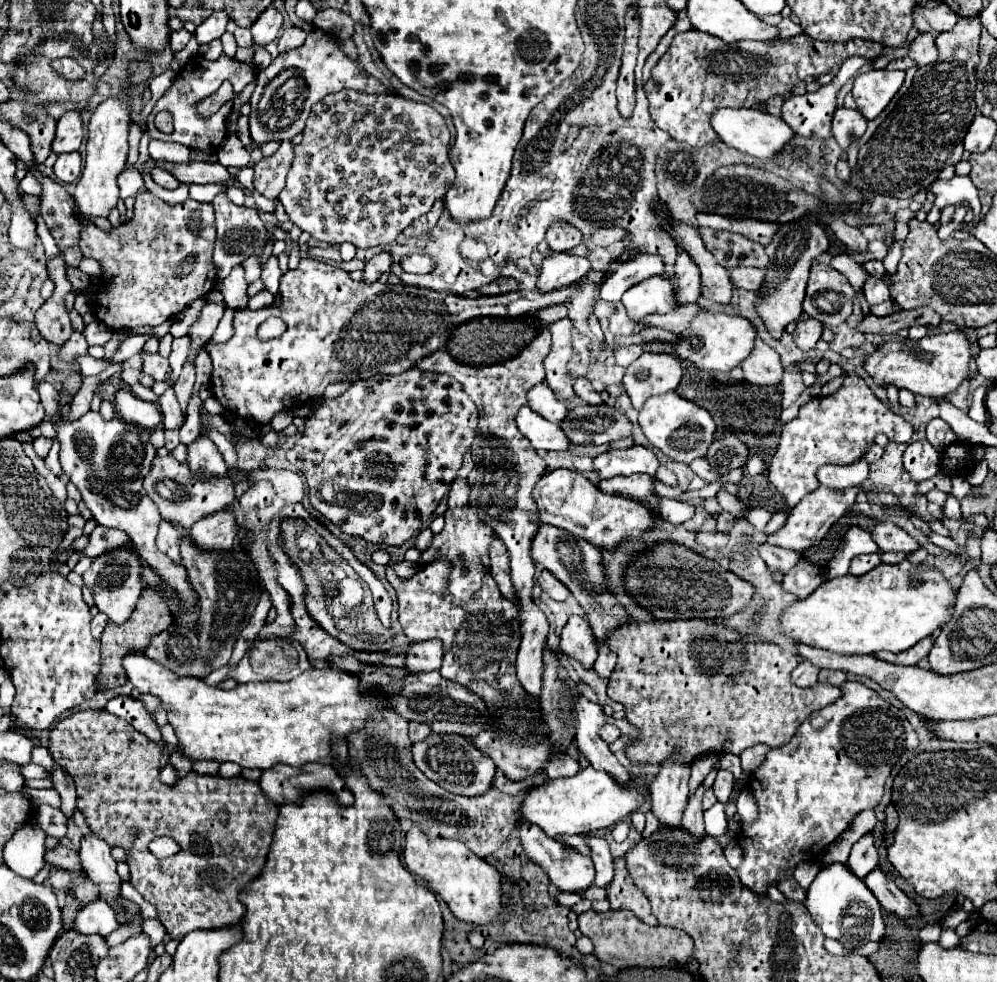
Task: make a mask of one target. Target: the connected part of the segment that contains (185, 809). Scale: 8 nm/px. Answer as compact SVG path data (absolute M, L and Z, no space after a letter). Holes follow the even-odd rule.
M80 710L60 720L50 730L48 748L58 766L66 768L72 776L78 790L78 808L86 814L92 832L110 846L126 850L132 886L158 910L158 918L172 938L182 938L198 928L232 926L240 920L246 906L238 896L262 872L278 820L278 804L262 792L258 782L244 780L242 776L224 778L220 774L198 774L192 770L172 786L162 784L160 760L166 744L162 740L148 740L126 720L116 718L106 710ZM220 810L226 810L228 822L218 818ZM158 836L172 838L180 846L180 852L158 860L148 850L148 844Z

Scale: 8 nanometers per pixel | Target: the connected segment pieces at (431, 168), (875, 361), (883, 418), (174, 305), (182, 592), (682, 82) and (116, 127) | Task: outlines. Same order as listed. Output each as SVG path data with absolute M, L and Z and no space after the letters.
M342 90L336 94L326 96L324 100L320 100L318 104L314 104L308 120L306 120L306 128L304 128L304 138L302 142L296 146L294 150L294 162L290 166L288 178L286 178L286 186L280 192L280 202L286 208L288 218L304 232L308 232L312 238L316 240L324 240L332 246L336 244L344 244L344 242L352 242L356 248L370 248L370 246L378 246L378 244L388 244L392 240L396 240L396 236L418 216L426 214L432 204L436 200L442 200L444 194L448 192L448 188L454 182L454 168L448 160L448 144L450 144L450 132L444 124L444 118L428 104L422 102L414 102L408 100L404 96L398 94L364 94L364 92L354 92L354 90Z
M964 330L948 332L948 334L936 334L936 336L924 336L922 340L904 340L904 342L888 342L878 348L876 354L864 358L864 368L866 372L874 378L876 384L888 386L894 384L896 388L908 388L914 394L930 396L930 398L942 398L948 392L956 390L962 380L970 376L970 360L972 360L972 342Z
M850 374L834 394L812 398L800 408L794 420L784 424L778 450L768 468L768 478L784 496L786 512L790 512L806 494L818 488L816 472L820 466L850 466L858 462L877 434L886 435L890 442L907 443L913 432L913 426L880 402L860 376Z
M146 190L136 196L134 218L122 224L120 228L114 228L112 232L102 232L98 226L86 224L80 236L80 250L84 256L98 258L100 264L106 268L102 284L104 294L100 294L98 302L94 302L96 316L112 330L140 328L140 326L156 328L162 322L166 322L170 316L182 312L194 300L204 298L214 288L214 280L218 278L216 266L212 262L214 240L216 240L216 228L214 228L212 204L188 198L184 204L170 206Z
M40 382L38 392L46 416L54 420L58 430L60 464L70 482L80 490L82 500L92 510L98 524L124 530L136 544L140 558L160 576L166 586L176 592L180 606L184 610L194 610L198 604L198 594L188 580L186 566L168 560L162 552L158 552L154 544L154 536L162 518L142 488L142 480L156 456L156 448L148 442L148 432L142 426L124 422L120 418L104 420L100 412L88 412L74 422L64 422L58 412L58 390L48 382Z
M688 30L672 40L668 52L652 68L650 80L644 84L650 100L650 116L674 140L704 148L718 140L710 124L710 116L718 108L756 108L772 96L784 96L808 76L818 78L830 72L832 66L844 62L846 54L840 52L852 52L850 46L852 42L830 44L810 40L806 34L790 40L776 38L770 42L744 40L726 44L718 36Z
M110 98L102 102L90 122L88 122L88 142L86 142L86 160L82 176L76 182L74 200L78 204L80 214L84 216L108 216L118 202L118 184L116 176L126 164L128 156L128 126L130 126L130 110L128 102L118 98Z

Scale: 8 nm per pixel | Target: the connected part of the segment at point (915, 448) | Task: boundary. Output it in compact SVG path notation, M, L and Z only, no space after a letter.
M928 440L912 442L904 452L904 468L916 482L932 478L940 472L940 452L934 450Z

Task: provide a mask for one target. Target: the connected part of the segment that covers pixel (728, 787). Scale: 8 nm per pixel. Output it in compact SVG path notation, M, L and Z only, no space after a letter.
M718 770L718 776L716 776L716 782L714 782L714 792L716 792L716 798L720 802L726 802L730 792L732 792L732 786L734 786L734 776L732 772L728 770Z

